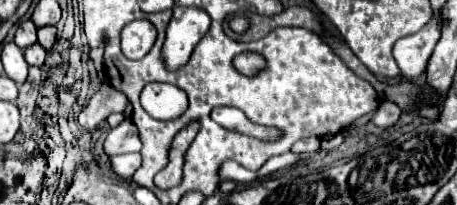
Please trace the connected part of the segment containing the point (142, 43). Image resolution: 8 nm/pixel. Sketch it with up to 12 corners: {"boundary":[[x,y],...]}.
{"boundary":[[148,20],[122,30],[122,52],[132,60],[148,54],[157,30]]}

